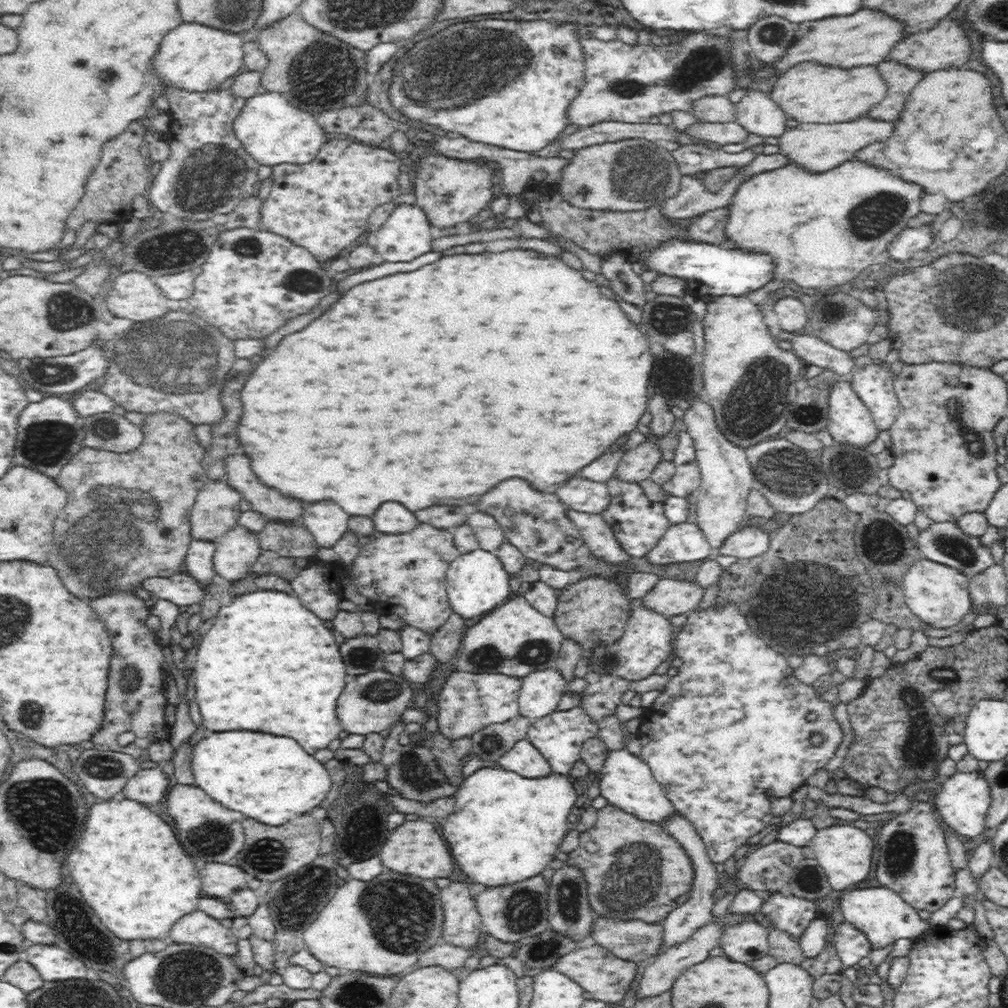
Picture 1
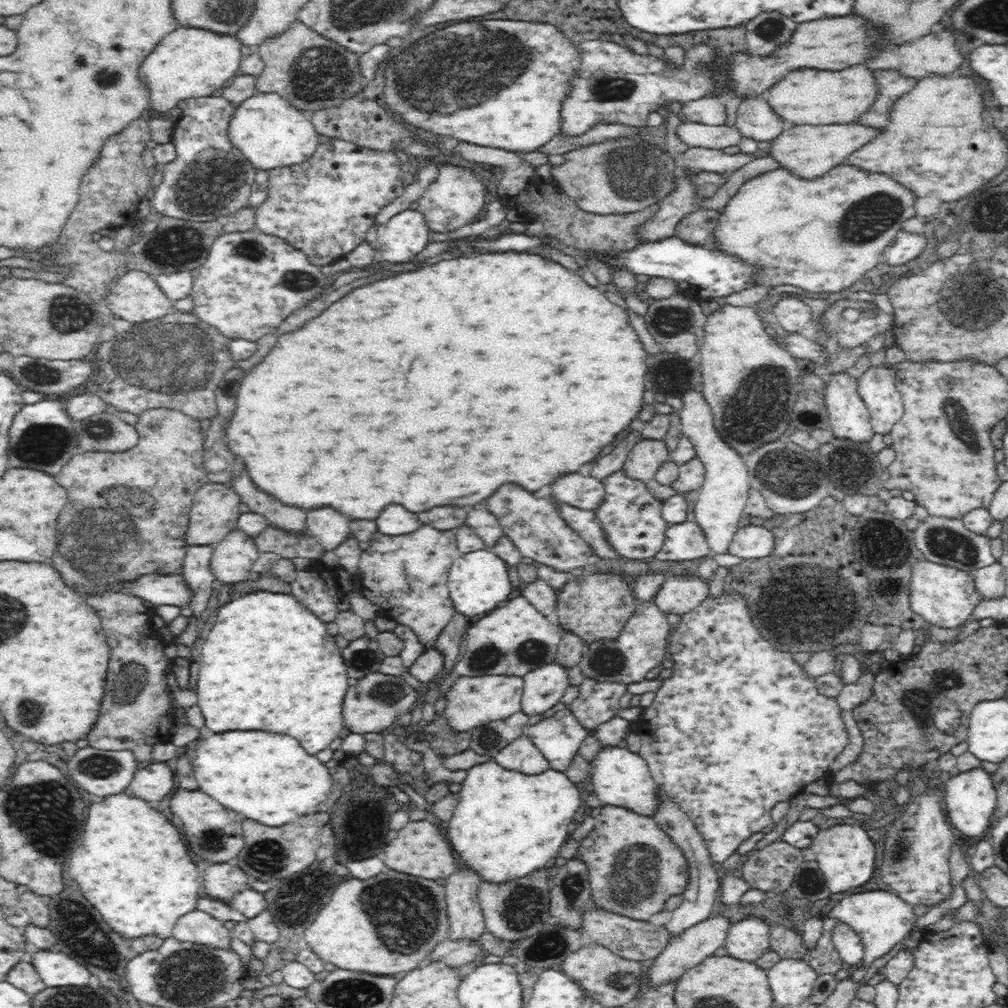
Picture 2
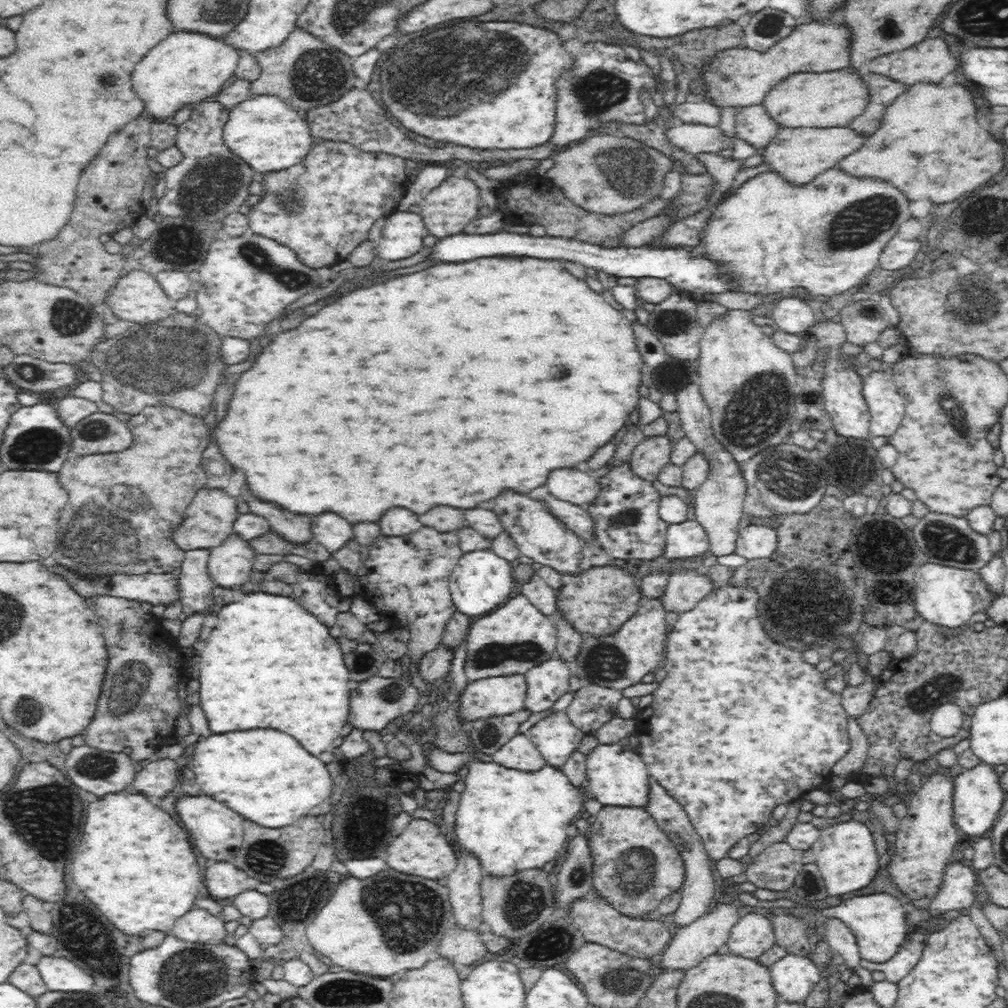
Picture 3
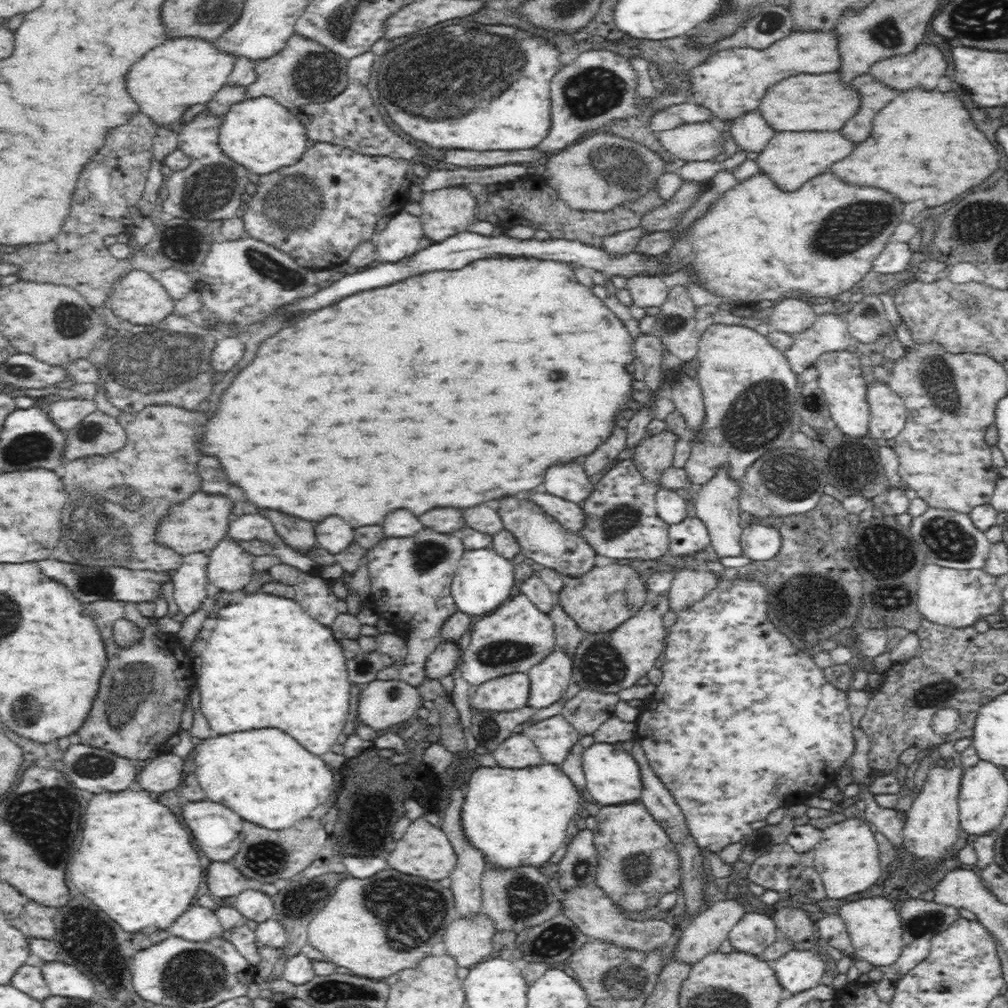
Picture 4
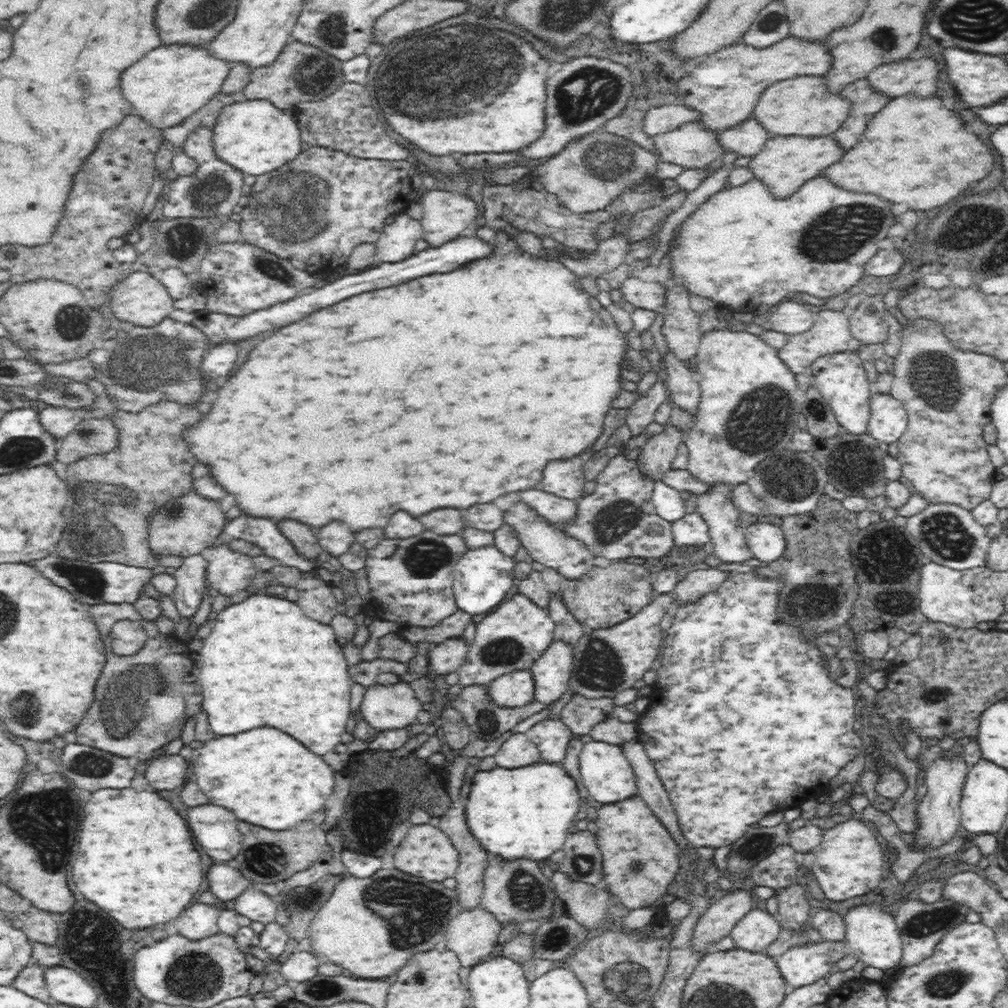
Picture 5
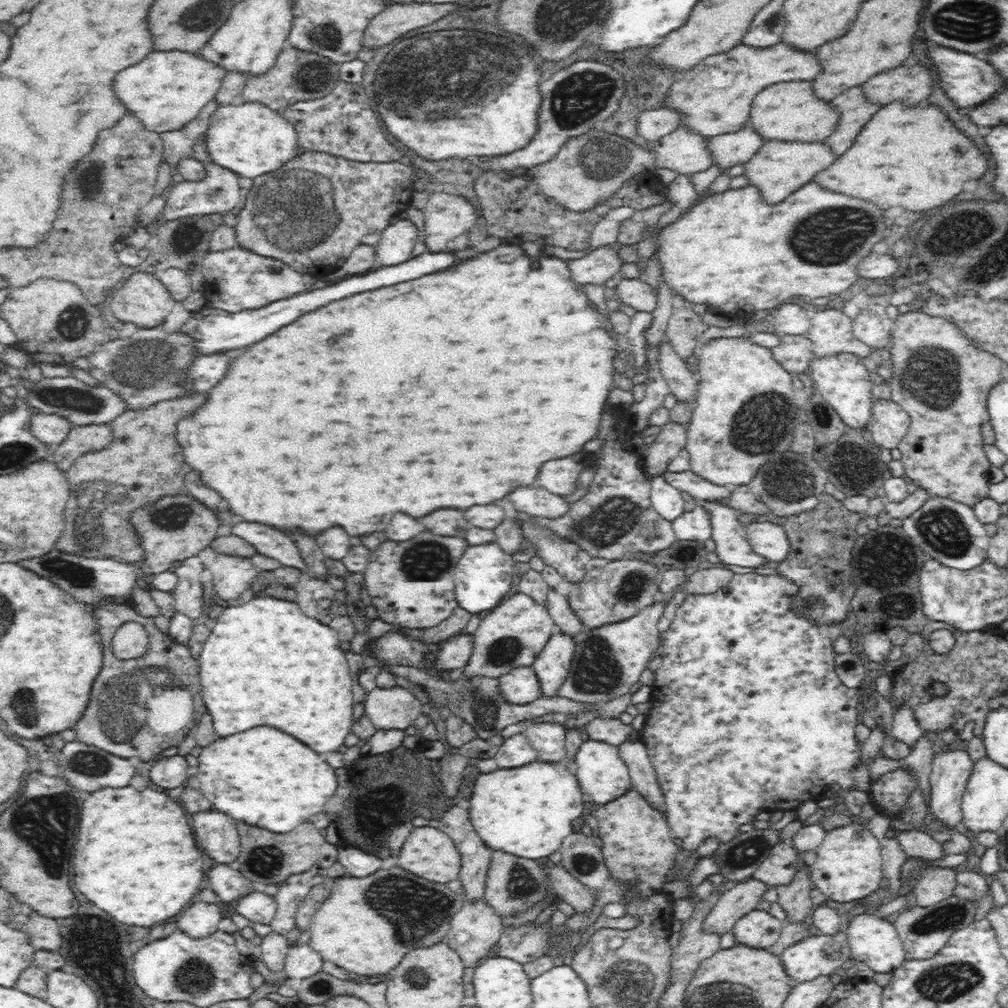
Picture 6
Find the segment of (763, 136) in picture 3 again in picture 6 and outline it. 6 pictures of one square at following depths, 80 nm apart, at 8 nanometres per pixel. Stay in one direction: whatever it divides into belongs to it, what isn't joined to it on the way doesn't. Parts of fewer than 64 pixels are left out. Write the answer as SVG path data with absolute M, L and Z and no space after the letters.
M746 124L743 130L733 134L722 134L707 140L706 150L713 158L713 164L720 170L730 170L734 166L746 164L757 150L765 144L756 131Z

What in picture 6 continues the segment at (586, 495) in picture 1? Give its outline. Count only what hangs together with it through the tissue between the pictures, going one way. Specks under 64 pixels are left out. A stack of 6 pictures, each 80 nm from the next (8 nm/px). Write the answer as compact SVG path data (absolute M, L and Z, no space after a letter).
M574 454L570 458L560 458L560 460L552 460L552 462L548 462L548 470L546 468L540 470L536 482L551 493L560 496L572 494L576 490L576 480L583 469L580 457L576 458Z

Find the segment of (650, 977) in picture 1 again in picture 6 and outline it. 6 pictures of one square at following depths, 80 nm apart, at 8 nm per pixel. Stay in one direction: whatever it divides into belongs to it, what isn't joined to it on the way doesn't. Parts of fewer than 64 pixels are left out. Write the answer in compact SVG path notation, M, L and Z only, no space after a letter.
M752 876L750 880L739 882L730 890L724 891L704 920L704 927L720 934L732 930L733 924L748 911L765 905L763 896L770 887L770 883Z

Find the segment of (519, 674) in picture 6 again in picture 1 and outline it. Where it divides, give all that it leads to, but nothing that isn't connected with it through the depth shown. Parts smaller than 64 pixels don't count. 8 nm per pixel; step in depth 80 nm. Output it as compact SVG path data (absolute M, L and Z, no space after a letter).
M452 672L443 686L437 702L437 722L440 733L450 739L471 736L485 726L501 723L519 714L522 678L506 674L470 674Z

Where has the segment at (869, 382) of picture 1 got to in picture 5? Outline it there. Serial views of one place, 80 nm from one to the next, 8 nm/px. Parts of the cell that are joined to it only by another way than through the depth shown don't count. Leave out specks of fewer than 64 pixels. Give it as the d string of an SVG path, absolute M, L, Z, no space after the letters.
M876 391L871 396L871 416L867 424L867 433L878 442L894 444L906 432L908 413L902 403L888 394Z

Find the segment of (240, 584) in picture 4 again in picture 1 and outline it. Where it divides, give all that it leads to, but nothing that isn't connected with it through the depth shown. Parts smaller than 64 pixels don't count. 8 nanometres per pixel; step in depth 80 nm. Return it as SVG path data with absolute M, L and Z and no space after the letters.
M238 524L214 543L214 571L232 583L246 578L261 554L257 535Z

